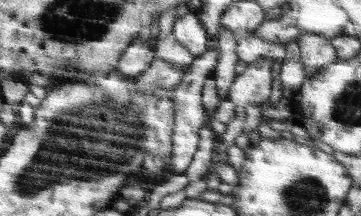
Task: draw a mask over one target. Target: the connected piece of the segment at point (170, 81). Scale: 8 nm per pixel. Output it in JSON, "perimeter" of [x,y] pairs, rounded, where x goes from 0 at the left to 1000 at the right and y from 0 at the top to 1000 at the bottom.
{"perimeter":[[[432,273],[418,287],[410,343],[399,333],[382,352],[377,407],[393,421],[427,417],[429,407],[482,412],[501,384],[512,324],[485,296],[460,287],[449,273]]]}

